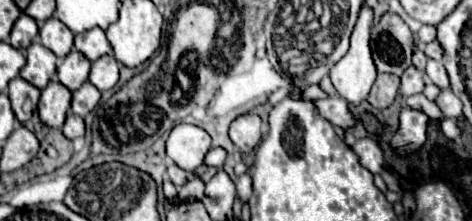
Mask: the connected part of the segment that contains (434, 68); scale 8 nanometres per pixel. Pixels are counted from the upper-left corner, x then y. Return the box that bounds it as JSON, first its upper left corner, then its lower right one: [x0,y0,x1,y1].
[426,58,450,88]

